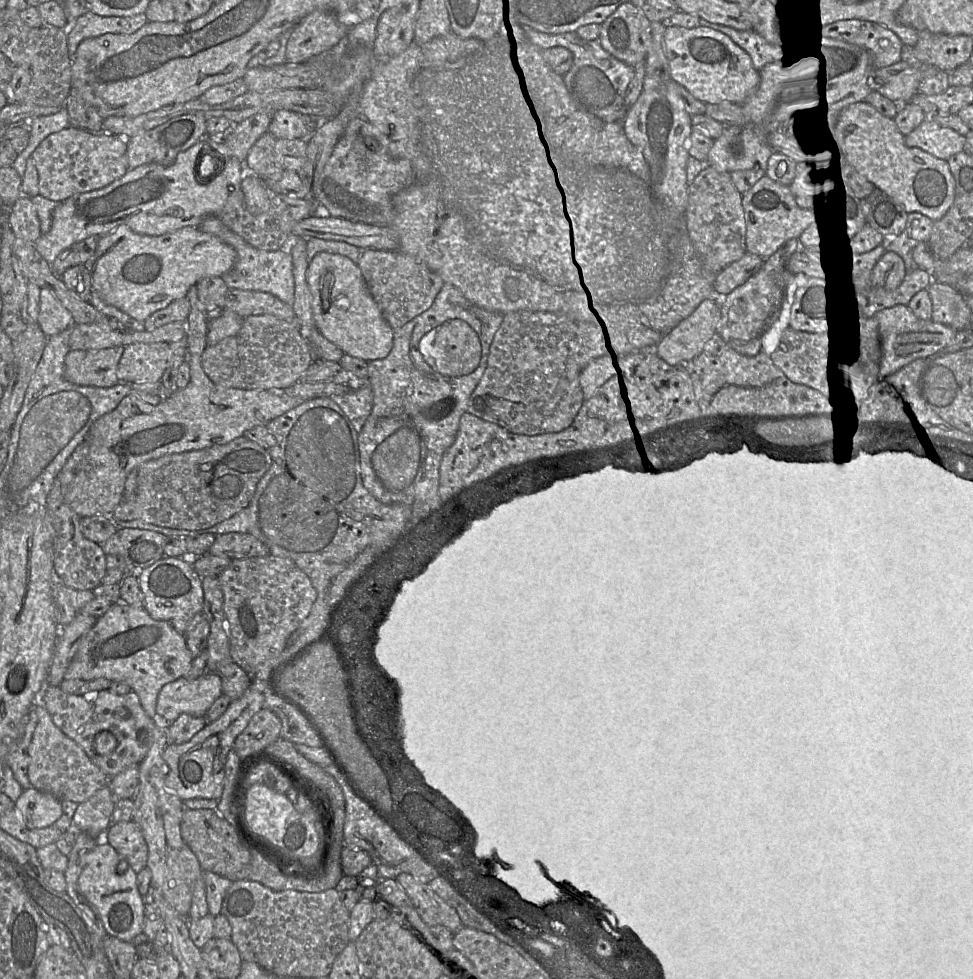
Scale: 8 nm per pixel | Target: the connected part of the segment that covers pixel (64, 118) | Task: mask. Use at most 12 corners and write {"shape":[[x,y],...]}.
{"shape":[[65,107],[28,122],[29,141],[12,167],[22,178],[26,162],[50,134],[70,127]]}

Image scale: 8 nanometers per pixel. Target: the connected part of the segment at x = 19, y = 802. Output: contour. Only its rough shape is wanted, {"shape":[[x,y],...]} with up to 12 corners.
{"shape":[[33,787],[14,809],[30,829],[52,826],[59,799]]}

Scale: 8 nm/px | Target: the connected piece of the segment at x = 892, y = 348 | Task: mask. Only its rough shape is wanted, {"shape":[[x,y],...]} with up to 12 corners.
{"shape":[[905,304],[873,313],[879,380],[949,345],[957,330]]}

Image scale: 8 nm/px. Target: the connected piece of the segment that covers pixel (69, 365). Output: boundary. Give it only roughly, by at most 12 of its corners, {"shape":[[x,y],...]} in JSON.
{"shape":[[124,346],[70,350],[64,377],[112,387]]}

